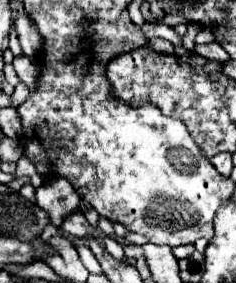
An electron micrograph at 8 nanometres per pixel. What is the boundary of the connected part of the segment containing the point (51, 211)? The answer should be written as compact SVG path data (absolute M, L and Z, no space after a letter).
M53 179L49 183L43 183L35 191L35 197L37 205L49 215L55 227L61 227L67 215L81 209L81 199L67 179Z

